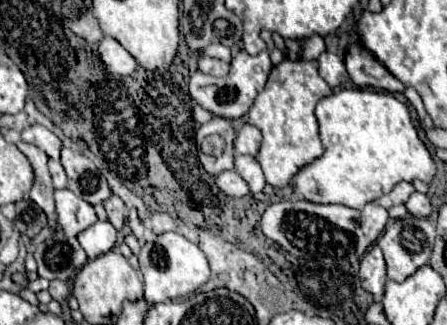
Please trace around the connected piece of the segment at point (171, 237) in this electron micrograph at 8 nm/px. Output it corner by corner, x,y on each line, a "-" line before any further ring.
162,233
154,241
144,243
138,259
144,275
144,299
148,303
162,303
182,295
208,292
202,291
202,285
212,275
206,255
200,251
198,245
178,233

